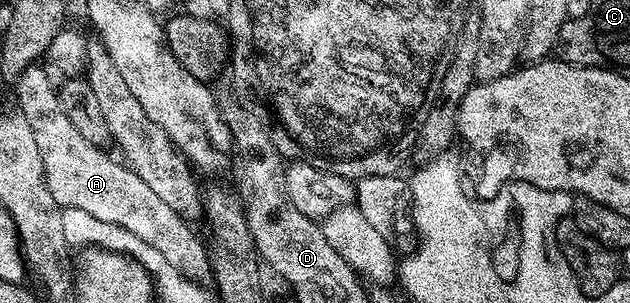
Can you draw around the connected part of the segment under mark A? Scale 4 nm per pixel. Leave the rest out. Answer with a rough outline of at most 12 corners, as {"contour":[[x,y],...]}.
{"contour":[[42,65],[18,79],[63,209],[133,231],[189,279],[210,275],[193,226],[84,139]]}

